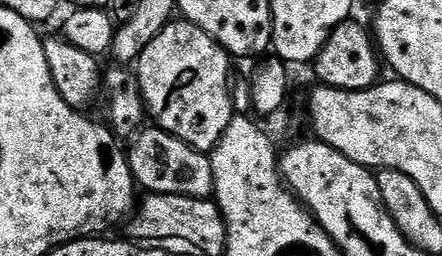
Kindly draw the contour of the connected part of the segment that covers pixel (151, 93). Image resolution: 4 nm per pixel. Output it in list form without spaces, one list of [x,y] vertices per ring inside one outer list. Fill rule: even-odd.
[[[173,20],[166,26],[162,32],[153,40],[153,44],[149,44],[149,48],[145,48],[145,52],[139,55],[137,63],[137,77],[139,79],[139,94],[143,97],[143,104],[148,115],[155,117],[154,125],[158,129],[163,130],[166,134],[171,134],[174,138],[179,138],[185,144],[189,144],[194,150],[210,152],[214,150],[216,144],[221,140],[221,136],[225,132],[225,128],[229,128],[233,111],[231,111],[231,90],[227,85],[231,82],[231,65],[233,59],[226,50],[223,50],[213,39],[205,32],[201,32],[201,28],[197,28],[192,22],[186,20]]]

